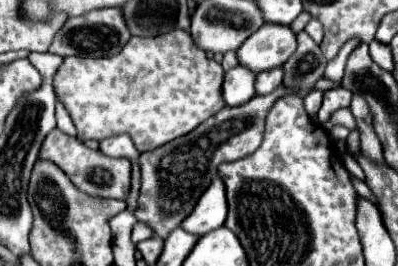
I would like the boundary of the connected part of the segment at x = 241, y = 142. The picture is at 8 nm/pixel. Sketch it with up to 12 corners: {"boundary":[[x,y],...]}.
{"boundary":[[225,106],[139,156],[137,220],[157,236],[193,210],[221,162],[261,146],[269,106]]}

